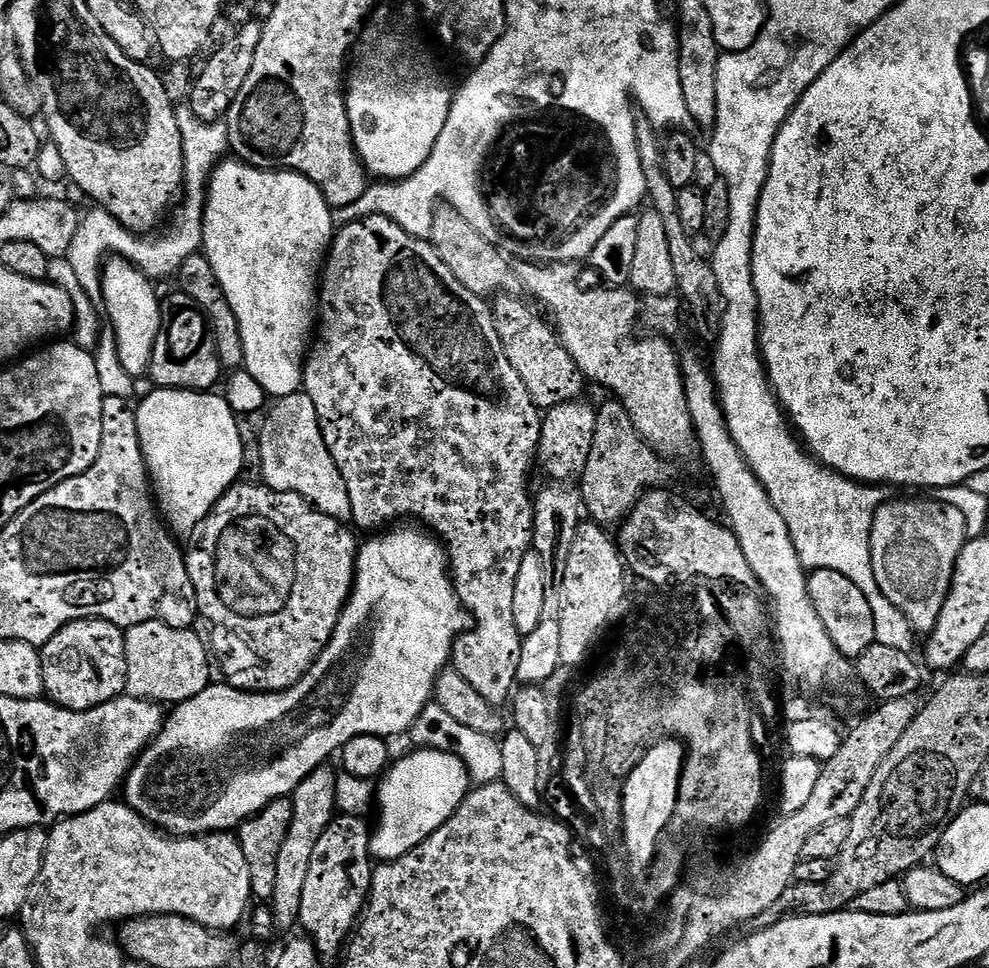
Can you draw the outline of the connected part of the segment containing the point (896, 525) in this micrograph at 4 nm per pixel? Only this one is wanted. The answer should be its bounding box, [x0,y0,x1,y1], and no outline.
[872,499,969,633]

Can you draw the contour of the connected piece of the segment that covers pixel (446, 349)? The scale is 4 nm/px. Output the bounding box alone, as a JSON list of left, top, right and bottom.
[302,216,542,706]

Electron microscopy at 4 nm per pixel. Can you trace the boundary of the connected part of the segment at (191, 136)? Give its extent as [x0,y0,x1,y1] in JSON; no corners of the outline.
[66,105,229,302]

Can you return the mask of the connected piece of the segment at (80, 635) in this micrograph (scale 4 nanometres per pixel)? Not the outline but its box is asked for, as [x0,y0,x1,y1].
[40,620,125,712]

